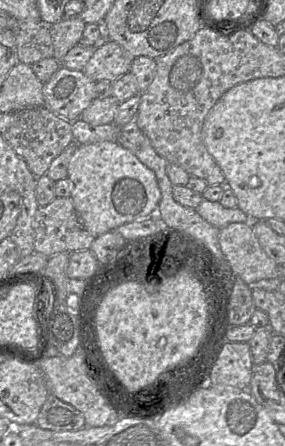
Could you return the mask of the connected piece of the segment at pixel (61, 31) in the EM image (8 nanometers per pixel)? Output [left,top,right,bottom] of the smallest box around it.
[49,17,86,62]

